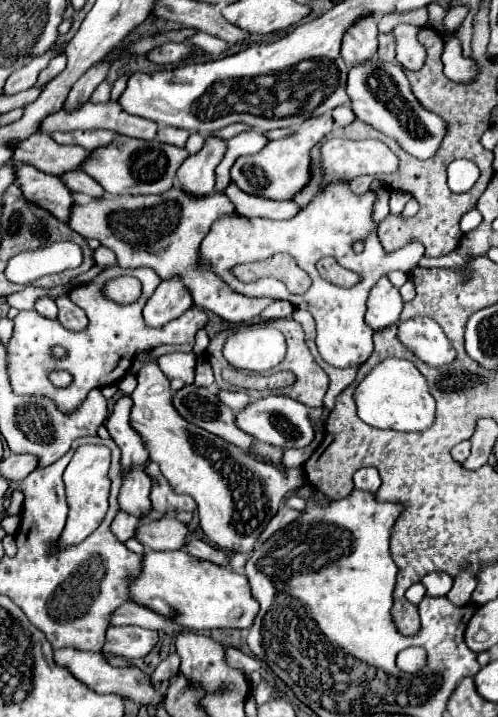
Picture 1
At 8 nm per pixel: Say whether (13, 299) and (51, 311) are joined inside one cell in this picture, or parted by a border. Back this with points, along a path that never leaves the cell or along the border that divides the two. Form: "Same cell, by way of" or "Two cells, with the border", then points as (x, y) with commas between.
Two cells, with the border (34, 309), (36, 300), (38, 300), (38, 298), (41, 298), (42, 296), (51, 296), (53, 299), (55, 299)

